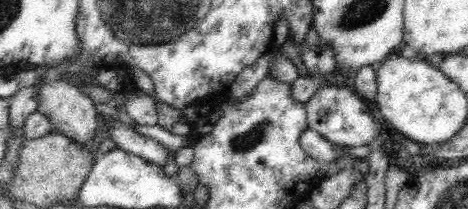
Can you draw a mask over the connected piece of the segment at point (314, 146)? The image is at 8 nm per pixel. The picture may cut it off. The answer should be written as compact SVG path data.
M307 128L300 136L301 148L308 157L314 158L320 165L325 166L331 161L348 158L366 158L370 153L367 144L347 148L336 148L336 145L325 140L317 131Z

